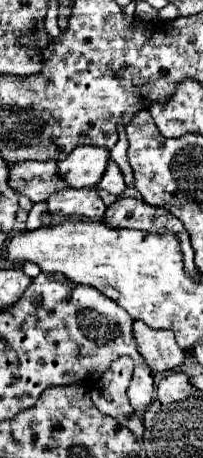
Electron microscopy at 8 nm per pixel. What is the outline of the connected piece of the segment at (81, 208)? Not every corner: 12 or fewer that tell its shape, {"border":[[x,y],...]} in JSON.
{"border":[[62,189],[48,199],[60,217],[100,219],[106,211],[92,189]]}

